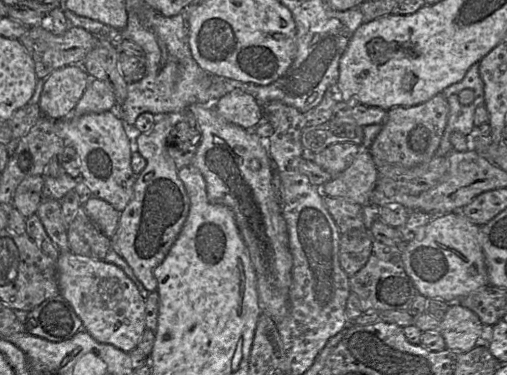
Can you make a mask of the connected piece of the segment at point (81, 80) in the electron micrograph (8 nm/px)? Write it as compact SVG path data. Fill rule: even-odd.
M81 64L54 70L44 82L39 106L44 116L59 120L74 109L91 81Z

